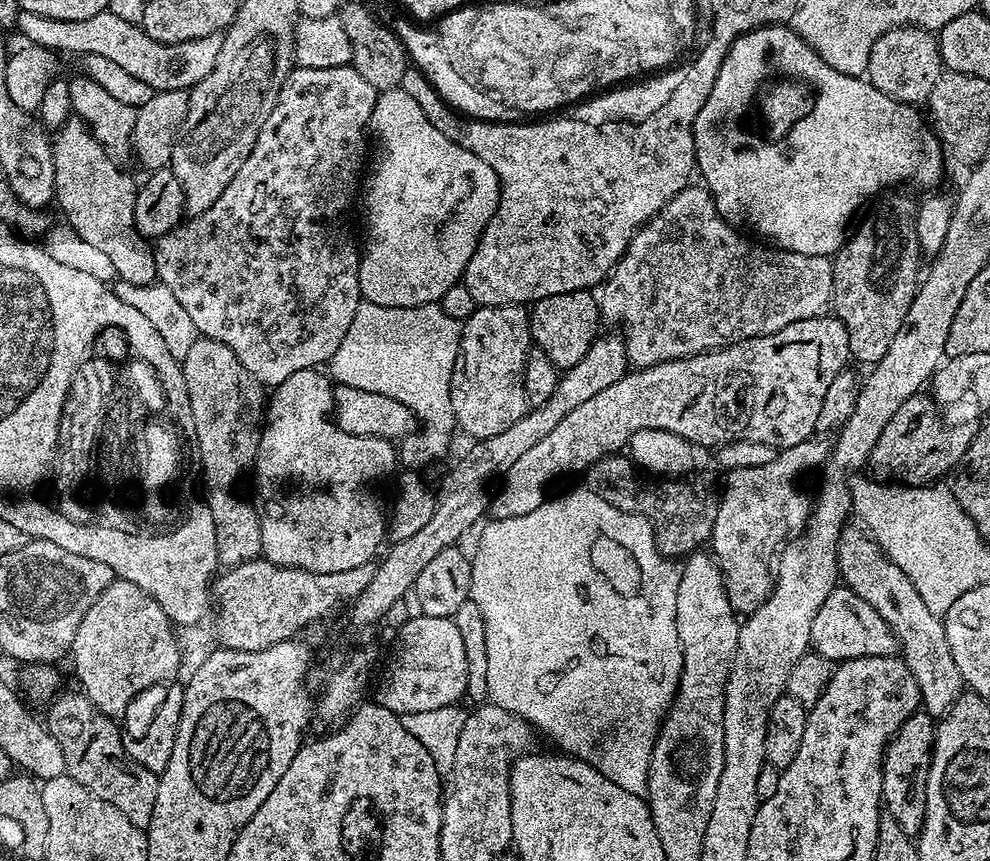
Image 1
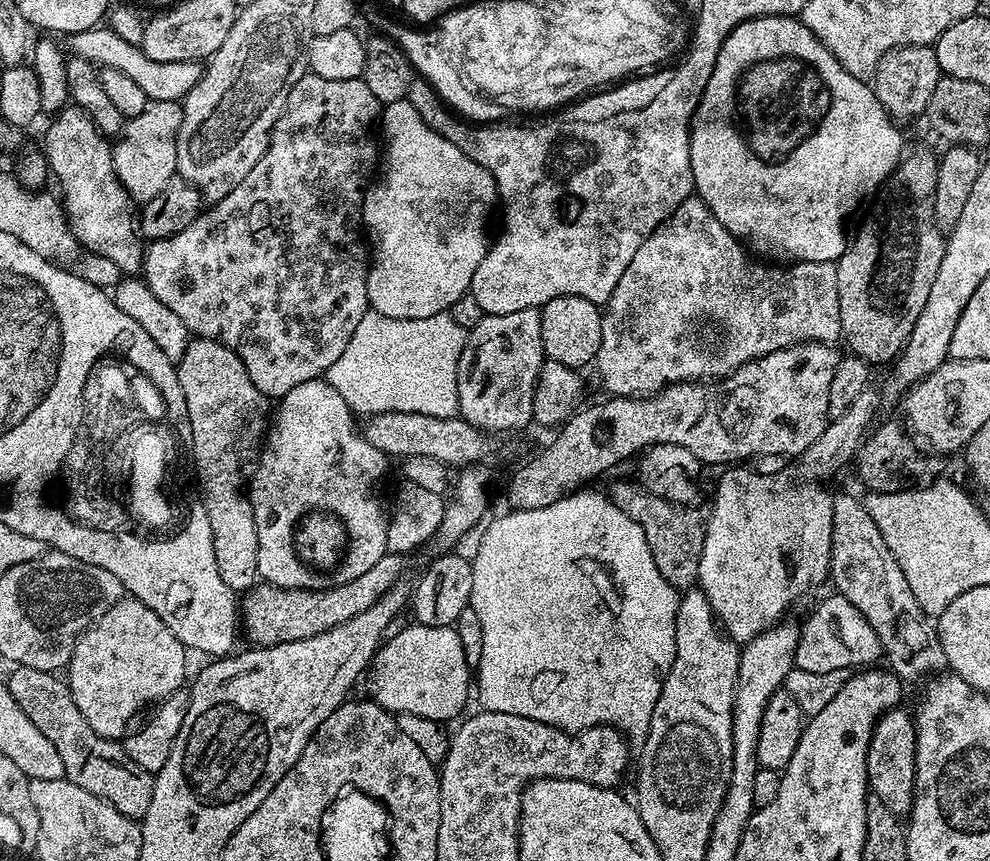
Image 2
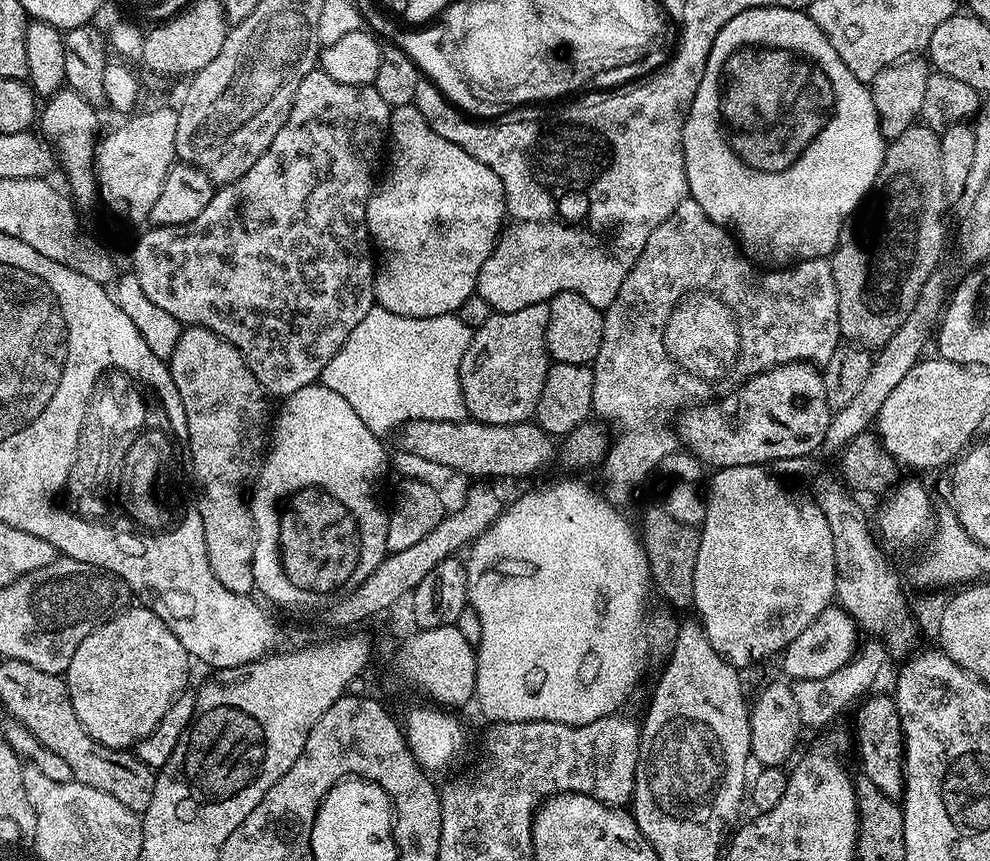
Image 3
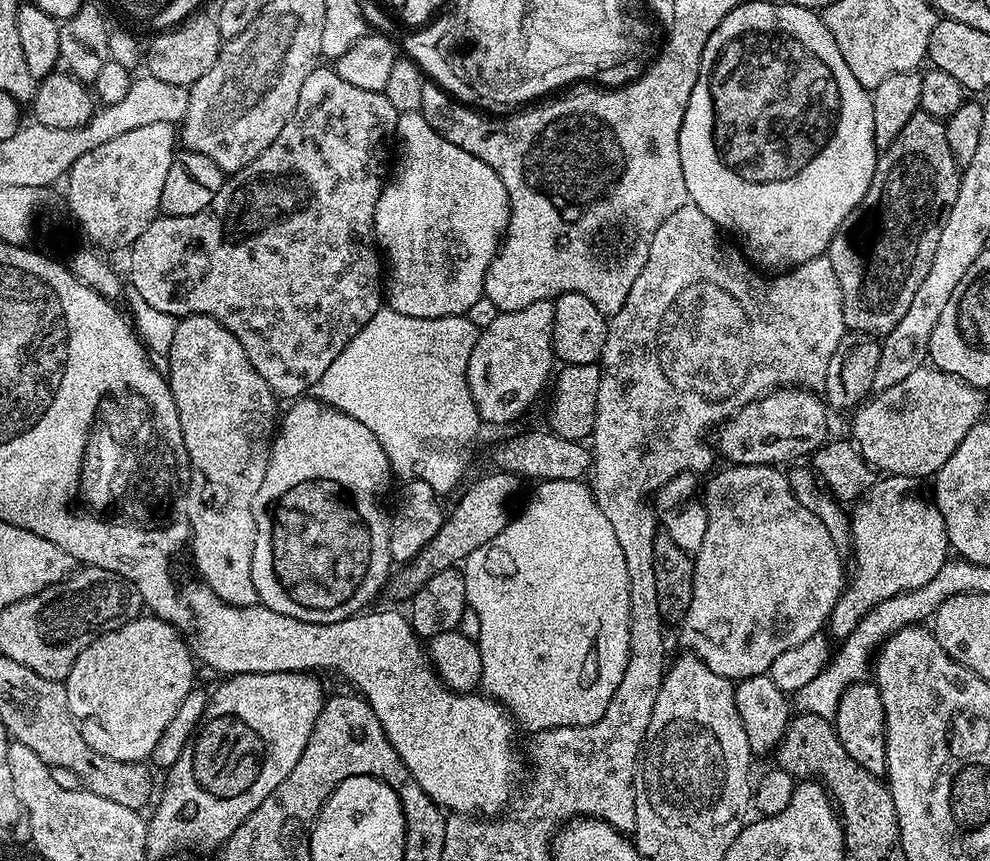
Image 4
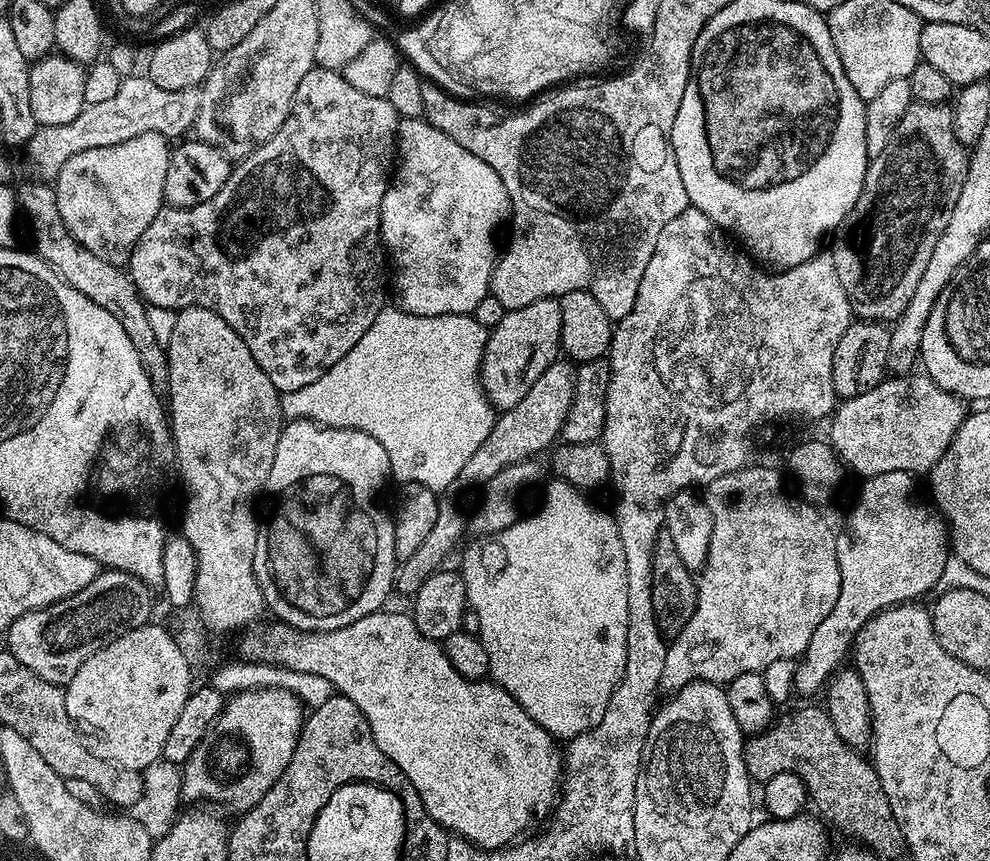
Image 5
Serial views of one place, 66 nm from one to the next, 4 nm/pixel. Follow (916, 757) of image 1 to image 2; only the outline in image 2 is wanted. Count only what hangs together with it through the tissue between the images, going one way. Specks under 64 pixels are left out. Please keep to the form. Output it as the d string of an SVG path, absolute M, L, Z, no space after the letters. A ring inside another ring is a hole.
M897 706L884 713L870 738L868 747L868 787L871 795L882 802L898 818L904 818L911 813L912 800L916 796L916 726L914 716L904 706Z

